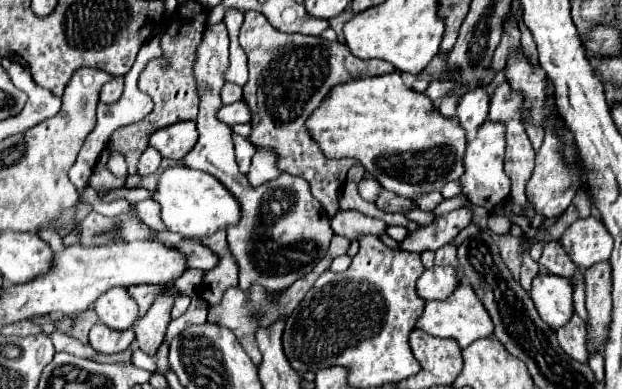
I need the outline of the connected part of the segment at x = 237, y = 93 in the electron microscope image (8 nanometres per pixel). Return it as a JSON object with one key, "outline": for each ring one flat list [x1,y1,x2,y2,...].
{"outline":[[226,83,224,85,224,91,222,91,222,99,224,99,224,103,240,101,242,99,242,87,238,87,234,83]]}

